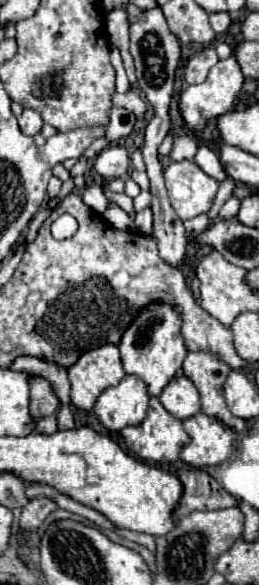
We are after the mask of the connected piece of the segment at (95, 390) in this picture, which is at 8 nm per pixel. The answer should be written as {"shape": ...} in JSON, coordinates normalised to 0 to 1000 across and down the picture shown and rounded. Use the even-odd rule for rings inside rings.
{"shape":[[[429,586],[413,590],[390,590],[375,597],[351,597],[351,600],[328,600],[290,624],[266,627],[266,651],[274,651],[274,689],[297,696],[297,699],[320,699],[320,703],[351,703],[375,679],[390,675],[398,665],[429,662],[429,658],[452,658],[467,648],[483,644],[483,634],[475,634],[475,624],[467,624],[467,610],[459,610],[459,597]]]}

